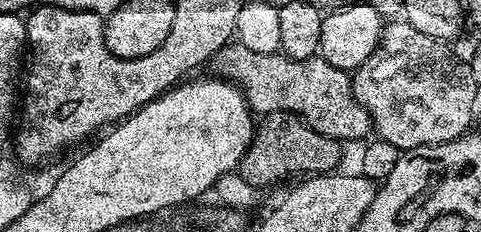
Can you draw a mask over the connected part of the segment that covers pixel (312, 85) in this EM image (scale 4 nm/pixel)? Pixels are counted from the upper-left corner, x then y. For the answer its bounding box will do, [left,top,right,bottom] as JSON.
[211,43,373,143]

